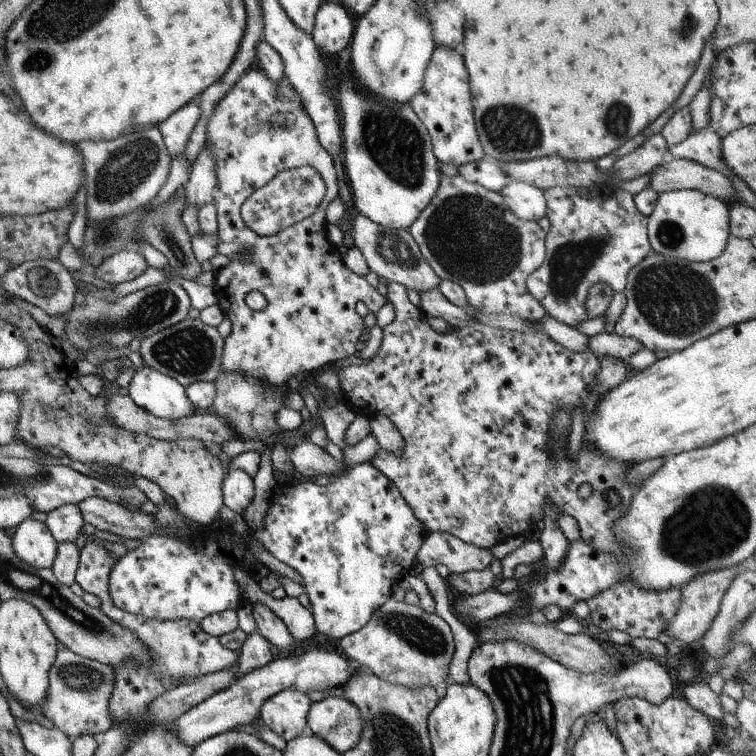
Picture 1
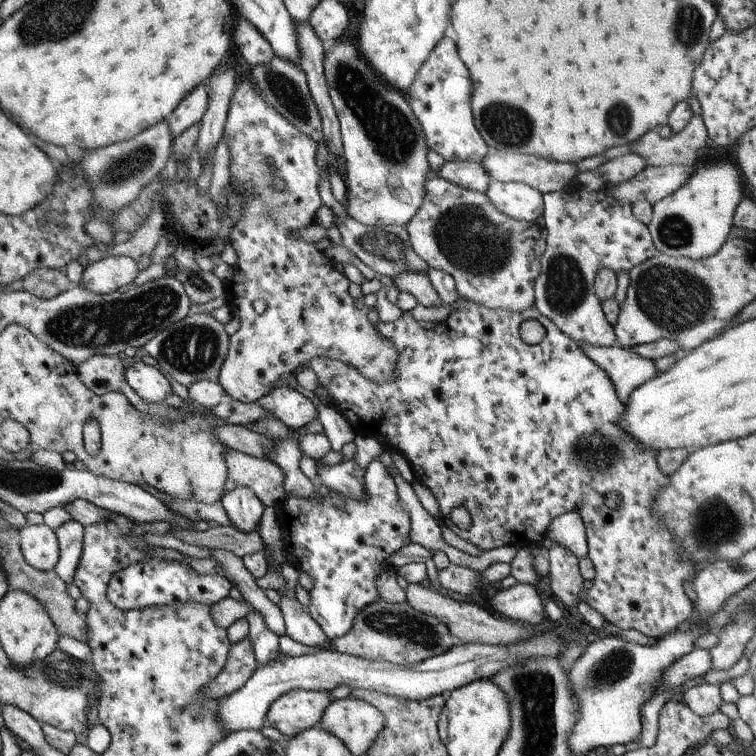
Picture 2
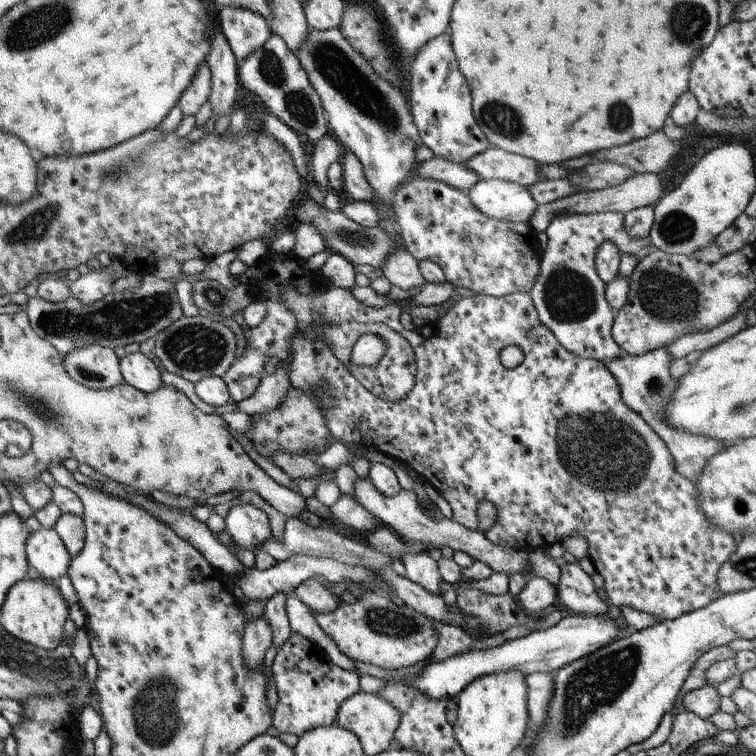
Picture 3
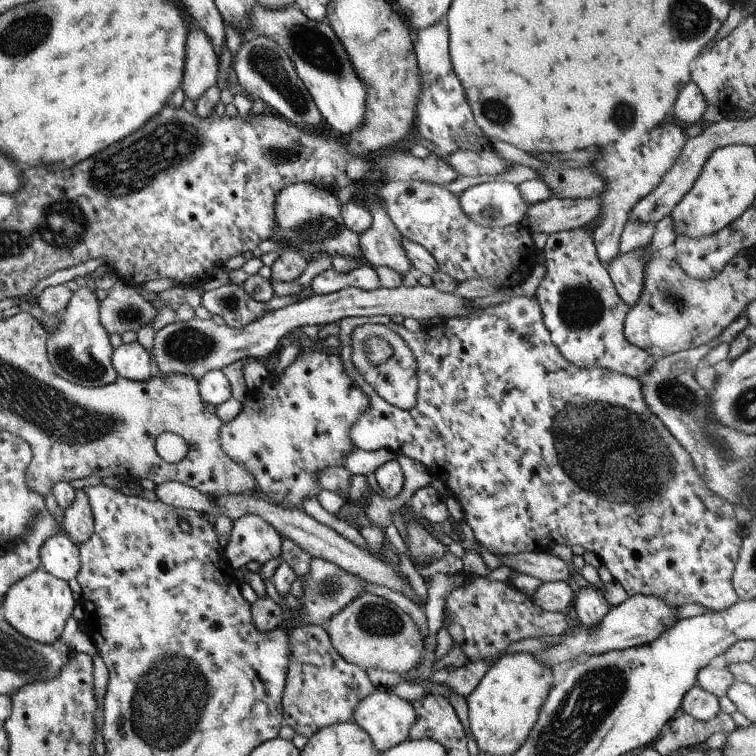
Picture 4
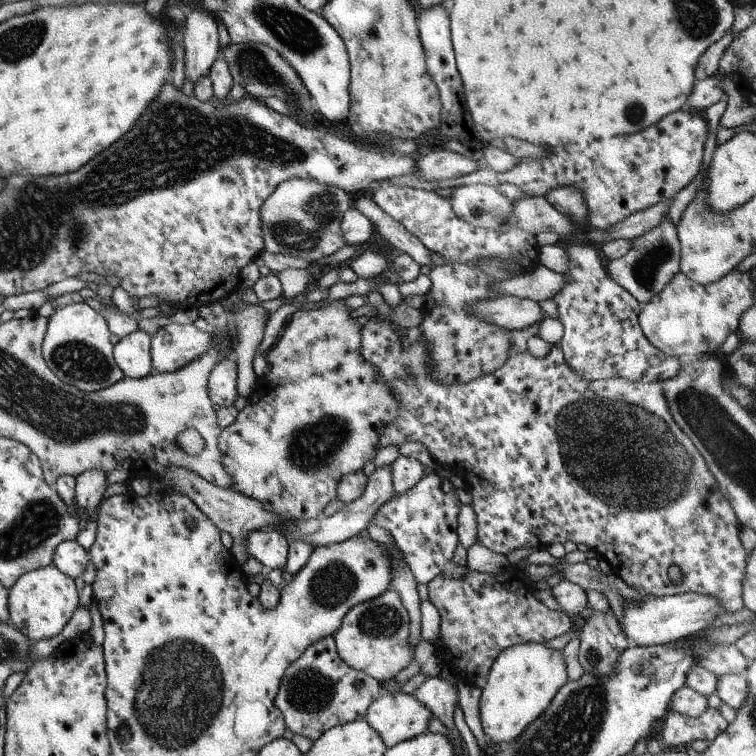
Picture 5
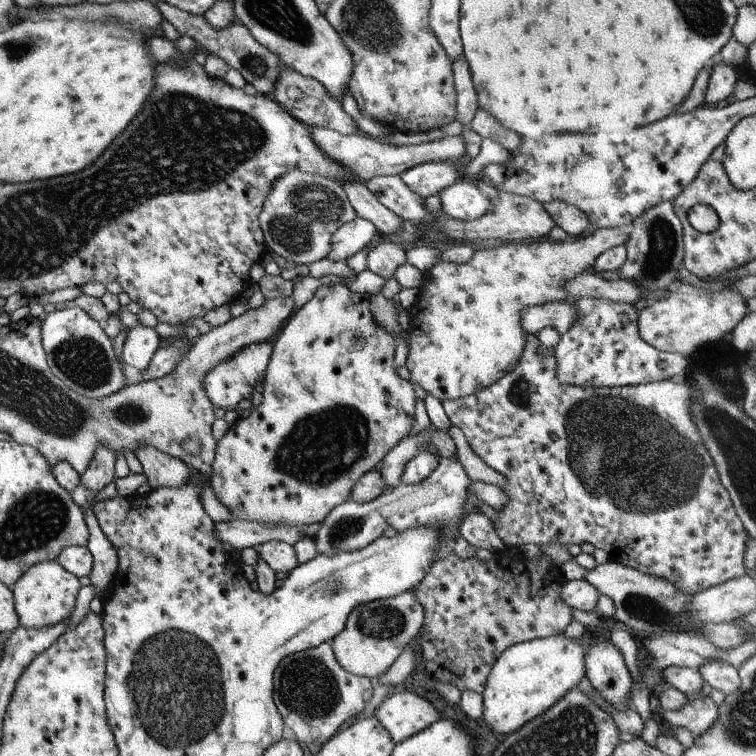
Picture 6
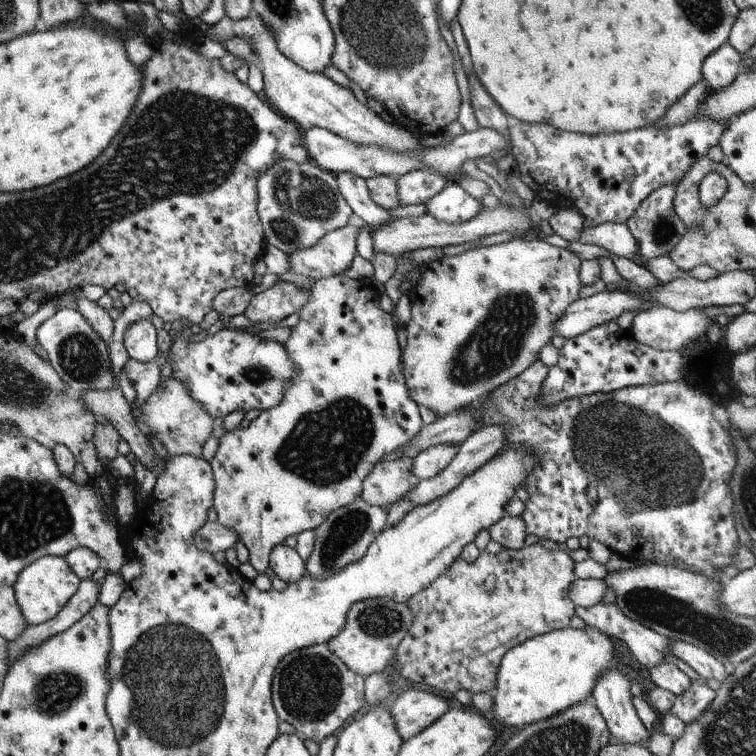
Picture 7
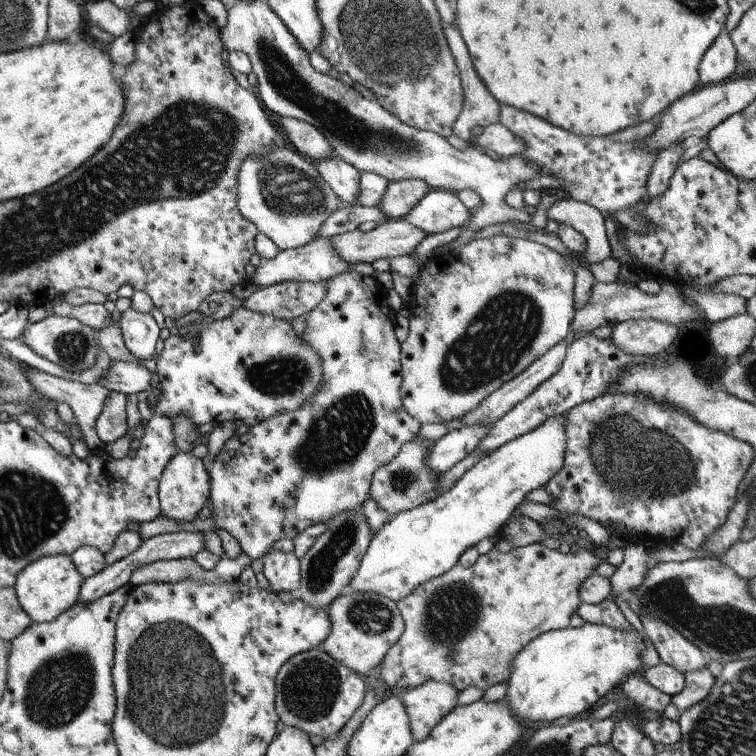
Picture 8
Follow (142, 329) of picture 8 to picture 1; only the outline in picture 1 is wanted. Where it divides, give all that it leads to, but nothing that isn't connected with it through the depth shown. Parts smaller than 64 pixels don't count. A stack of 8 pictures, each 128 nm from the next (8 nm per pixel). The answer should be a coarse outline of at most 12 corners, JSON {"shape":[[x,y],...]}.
{"shape":[[149,366],[127,392],[165,420],[196,412],[179,382]]}

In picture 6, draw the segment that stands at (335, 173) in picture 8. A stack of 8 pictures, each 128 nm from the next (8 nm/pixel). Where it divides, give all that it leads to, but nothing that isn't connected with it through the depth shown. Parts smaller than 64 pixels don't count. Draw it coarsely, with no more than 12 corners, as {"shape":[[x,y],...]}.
{"shape":[[357,179],[340,184],[357,217],[391,236],[401,219]]}

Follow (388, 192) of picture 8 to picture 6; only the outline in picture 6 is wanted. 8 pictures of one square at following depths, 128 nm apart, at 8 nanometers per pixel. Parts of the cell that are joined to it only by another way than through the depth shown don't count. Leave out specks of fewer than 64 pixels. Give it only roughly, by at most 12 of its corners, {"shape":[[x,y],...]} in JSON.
{"shape":[[425,162],[399,178],[425,200],[458,179],[454,164]]}

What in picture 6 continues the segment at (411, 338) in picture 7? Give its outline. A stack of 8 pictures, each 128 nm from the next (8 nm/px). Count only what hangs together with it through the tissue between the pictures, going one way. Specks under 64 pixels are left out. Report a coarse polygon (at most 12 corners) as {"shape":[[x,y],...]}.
{"shape":[[627,227],[439,261],[408,312],[409,382],[437,400],[511,372],[523,308]]}

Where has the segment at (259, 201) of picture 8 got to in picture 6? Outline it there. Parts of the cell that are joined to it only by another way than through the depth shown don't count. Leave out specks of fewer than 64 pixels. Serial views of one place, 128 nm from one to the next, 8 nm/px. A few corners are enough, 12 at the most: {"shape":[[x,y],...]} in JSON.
{"shape":[[289,168],[258,214],[267,252],[327,258],[357,216],[338,181]]}

